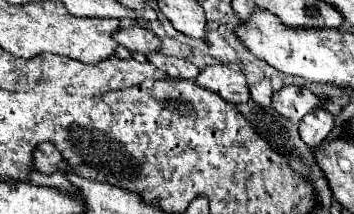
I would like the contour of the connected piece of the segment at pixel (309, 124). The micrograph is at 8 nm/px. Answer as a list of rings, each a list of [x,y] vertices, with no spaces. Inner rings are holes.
[[[316,109],[300,121],[298,131],[302,141],[308,147],[318,147],[326,139],[326,135],[332,131],[332,127],[334,127],[334,115],[324,109]]]

